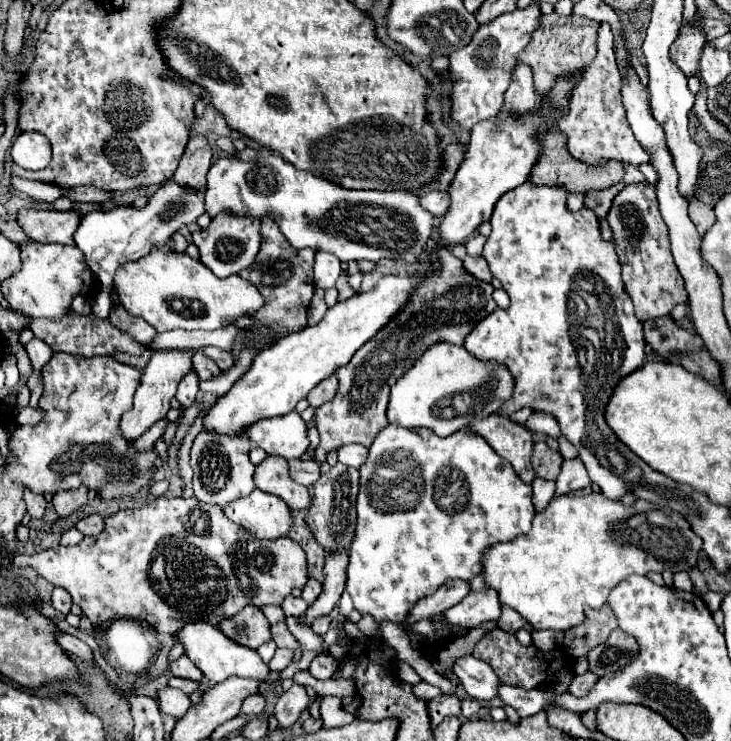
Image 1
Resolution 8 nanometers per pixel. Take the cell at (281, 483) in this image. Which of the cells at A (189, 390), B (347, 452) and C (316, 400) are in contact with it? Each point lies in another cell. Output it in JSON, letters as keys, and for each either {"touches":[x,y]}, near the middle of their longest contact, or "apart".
{"A":"apart","B":"apart","C":"apart"}

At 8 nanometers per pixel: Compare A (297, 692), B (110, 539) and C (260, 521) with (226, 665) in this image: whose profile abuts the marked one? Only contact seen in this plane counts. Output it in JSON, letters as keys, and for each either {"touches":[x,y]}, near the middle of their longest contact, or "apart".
{"A":"apart","B":{"touches":[195,620]},"C":"apart"}

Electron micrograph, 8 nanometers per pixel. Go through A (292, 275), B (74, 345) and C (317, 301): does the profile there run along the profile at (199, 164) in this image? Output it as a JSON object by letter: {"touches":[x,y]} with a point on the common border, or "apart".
{"A":"apart","B":"apart","C":"apart"}

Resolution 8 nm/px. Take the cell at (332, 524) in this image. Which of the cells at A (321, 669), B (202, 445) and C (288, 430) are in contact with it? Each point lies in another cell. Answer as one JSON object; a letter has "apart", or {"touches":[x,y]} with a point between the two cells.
{"A":"apart","B":"apart","C":"apart"}

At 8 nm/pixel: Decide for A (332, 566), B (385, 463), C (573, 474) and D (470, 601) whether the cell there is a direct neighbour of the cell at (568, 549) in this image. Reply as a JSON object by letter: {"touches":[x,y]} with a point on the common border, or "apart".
{"A":"apart","B":{"touches":[504,541]},"C":{"touches":[563,494]},"D":{"touches":[496,594]}}

